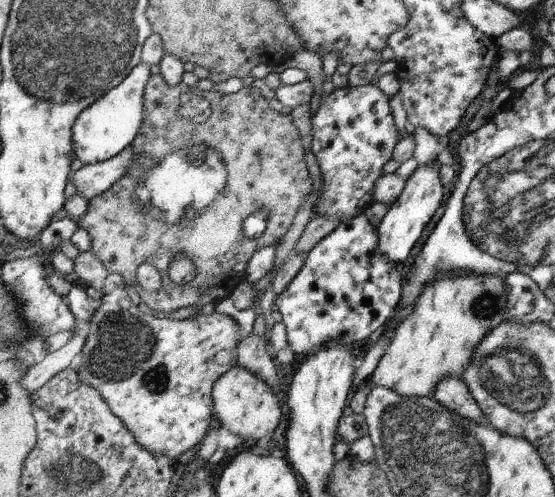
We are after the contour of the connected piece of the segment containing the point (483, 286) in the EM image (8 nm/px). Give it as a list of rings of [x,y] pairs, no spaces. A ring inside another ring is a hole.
[[[443,273],[437,277],[434,283],[430,283],[424,290],[423,294],[415,302],[415,311],[411,312],[392,332],[392,337],[389,346],[385,350],[385,354],[379,360],[379,363],[370,378],[376,387],[386,387],[392,389],[394,392],[400,393],[400,396],[405,397],[428,397],[439,386],[439,382],[448,377],[456,377],[464,381],[464,371],[467,371],[467,366],[474,358],[476,347],[482,342],[483,338],[493,329],[502,324],[507,318],[507,292],[504,278],[492,275],[475,275],[469,273],[468,275],[444,275]]]

